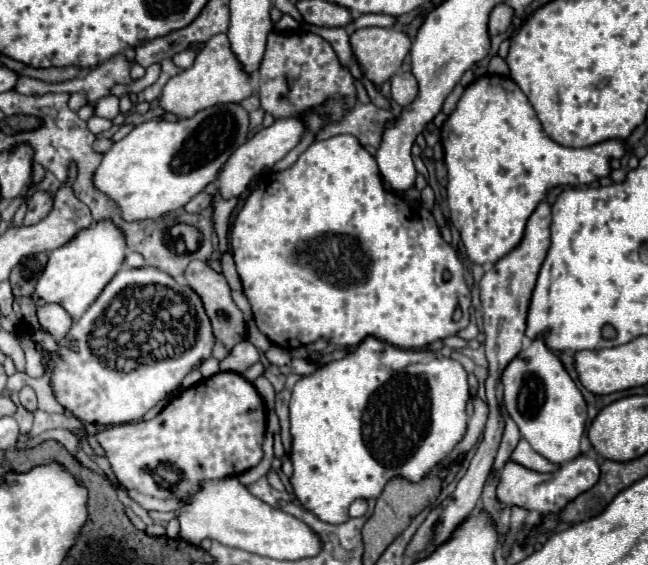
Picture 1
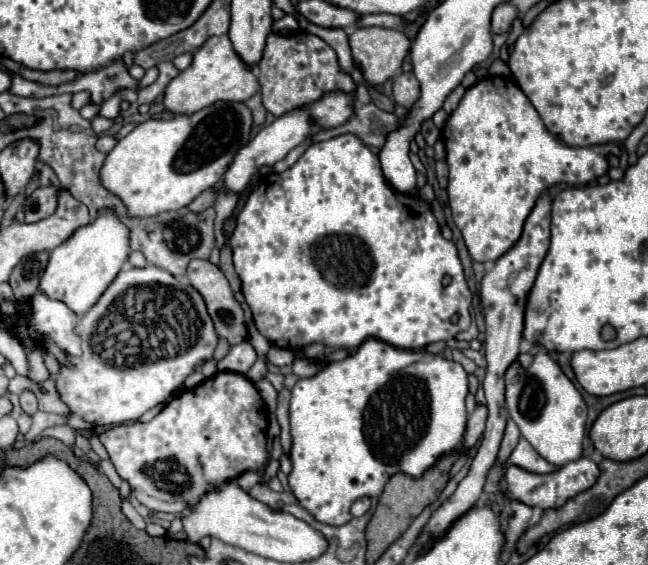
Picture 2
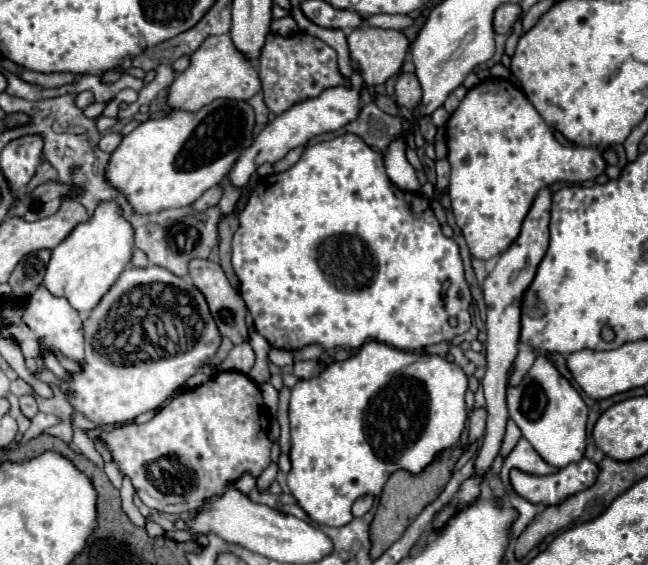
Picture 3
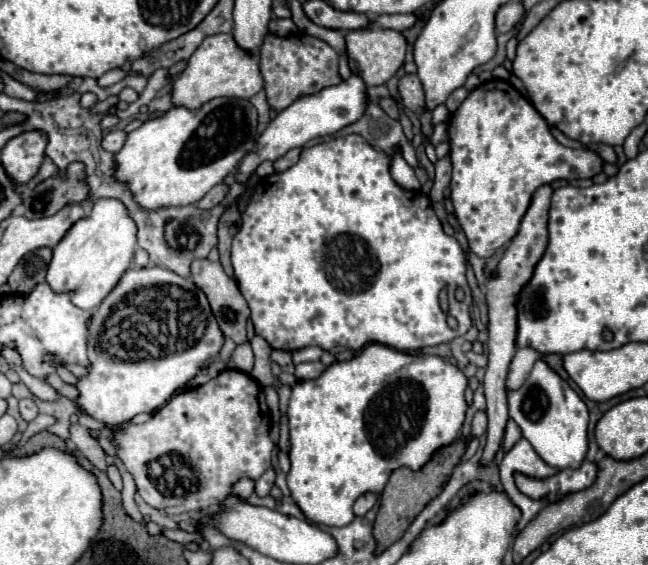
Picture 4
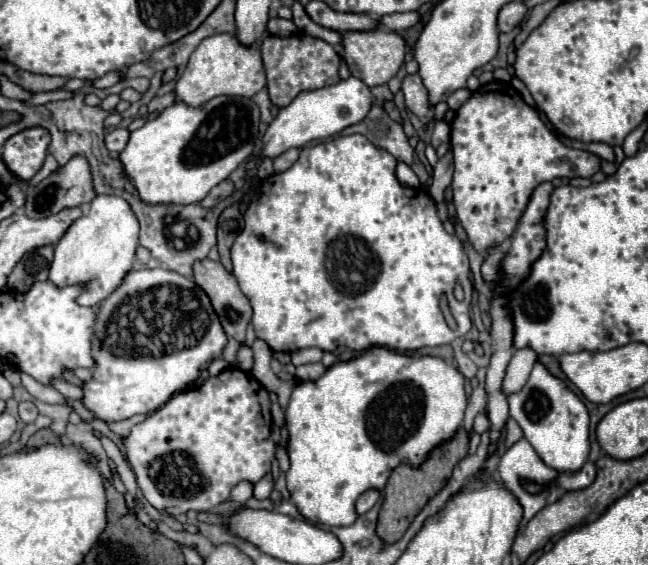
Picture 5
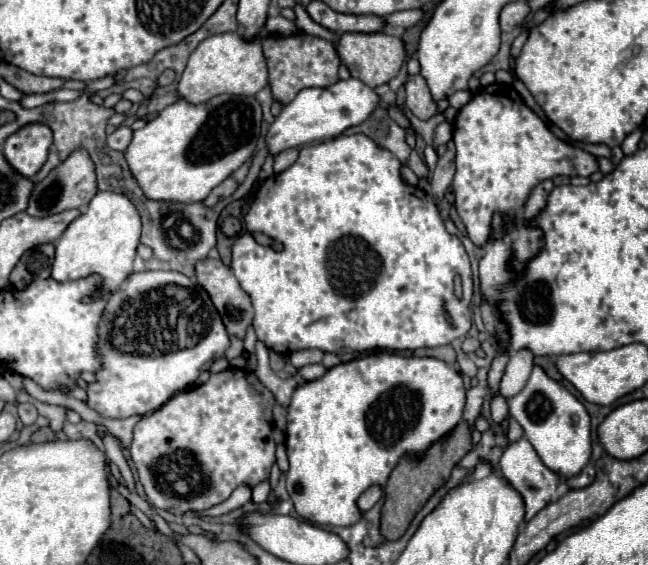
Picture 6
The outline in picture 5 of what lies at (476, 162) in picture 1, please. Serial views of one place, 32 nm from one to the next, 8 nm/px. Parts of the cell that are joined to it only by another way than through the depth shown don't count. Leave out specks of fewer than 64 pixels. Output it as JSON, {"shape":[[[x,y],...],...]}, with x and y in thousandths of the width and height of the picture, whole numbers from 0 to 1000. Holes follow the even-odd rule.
{"shape":[[[759,145],[707,191],[694,255],[701,273],[698,358],[725,432],[744,453],[781,428],[809,379],[827,329],[855,315],[910,315],[926,304],[926,280],[904,265],[870,258],[830,198],[781,145]]]}

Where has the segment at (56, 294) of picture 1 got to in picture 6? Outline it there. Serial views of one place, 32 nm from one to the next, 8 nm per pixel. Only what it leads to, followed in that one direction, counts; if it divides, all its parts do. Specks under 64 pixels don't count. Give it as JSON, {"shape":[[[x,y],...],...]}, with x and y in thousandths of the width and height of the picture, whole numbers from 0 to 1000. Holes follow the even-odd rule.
{"shape":[[[151,340],[136,361],[136,375],[120,382],[90,421],[86,457],[77,488],[86,499],[111,499],[151,485],[154,503],[142,520],[127,527],[130,538],[139,538],[148,527],[160,527],[182,513],[188,499],[201,488],[213,428],[216,428],[216,382],[204,358],[191,343]]]}

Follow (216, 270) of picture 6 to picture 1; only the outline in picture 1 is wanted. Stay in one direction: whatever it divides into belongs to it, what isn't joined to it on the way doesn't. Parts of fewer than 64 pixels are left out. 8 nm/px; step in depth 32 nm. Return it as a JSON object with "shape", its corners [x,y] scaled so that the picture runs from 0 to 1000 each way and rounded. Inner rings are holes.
{"shape":[[[299,460],[287,481],[284,481],[284,492],[290,499],[290,506],[309,524],[312,538],[315,538],[315,549],[327,570],[327,588],[330,588],[330,598],[336,605],[346,609],[346,616],[352,623],[358,623],[358,616],[377,602],[380,595],[380,581],[377,581],[377,563],[373,563],[373,552],[367,549],[367,542],[358,535],[355,527],[355,506],[349,503],[349,492],[343,485],[333,485],[330,478],[324,478],[318,471],[318,464],[309,464],[309,460]]]}

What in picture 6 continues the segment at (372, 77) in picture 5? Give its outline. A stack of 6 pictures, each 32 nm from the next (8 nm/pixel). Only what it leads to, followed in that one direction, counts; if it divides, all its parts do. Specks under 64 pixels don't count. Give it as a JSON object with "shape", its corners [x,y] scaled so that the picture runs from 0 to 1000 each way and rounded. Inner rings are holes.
{"shape":[[[534,57],[522,71],[522,99],[537,117],[540,131],[546,138],[559,142],[571,156],[580,156],[586,149],[596,149],[602,138],[608,138],[614,131],[614,124],[623,110],[623,99],[627,99],[627,85],[617,67],[596,60],[596,57],[574,57],[574,60]]]}

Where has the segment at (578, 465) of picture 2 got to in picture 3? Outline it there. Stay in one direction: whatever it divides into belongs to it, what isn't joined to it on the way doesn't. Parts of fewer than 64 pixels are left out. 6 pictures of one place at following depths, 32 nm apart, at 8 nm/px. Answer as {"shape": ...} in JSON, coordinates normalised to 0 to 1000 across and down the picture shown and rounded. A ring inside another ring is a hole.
{"shape":[[[898,811],[895,818],[877,821],[873,828],[864,828],[846,842],[824,842],[793,828],[787,832],[787,860],[802,881],[821,892],[861,896],[877,878],[910,864],[920,853],[920,842],[923,825],[914,814]]]}

